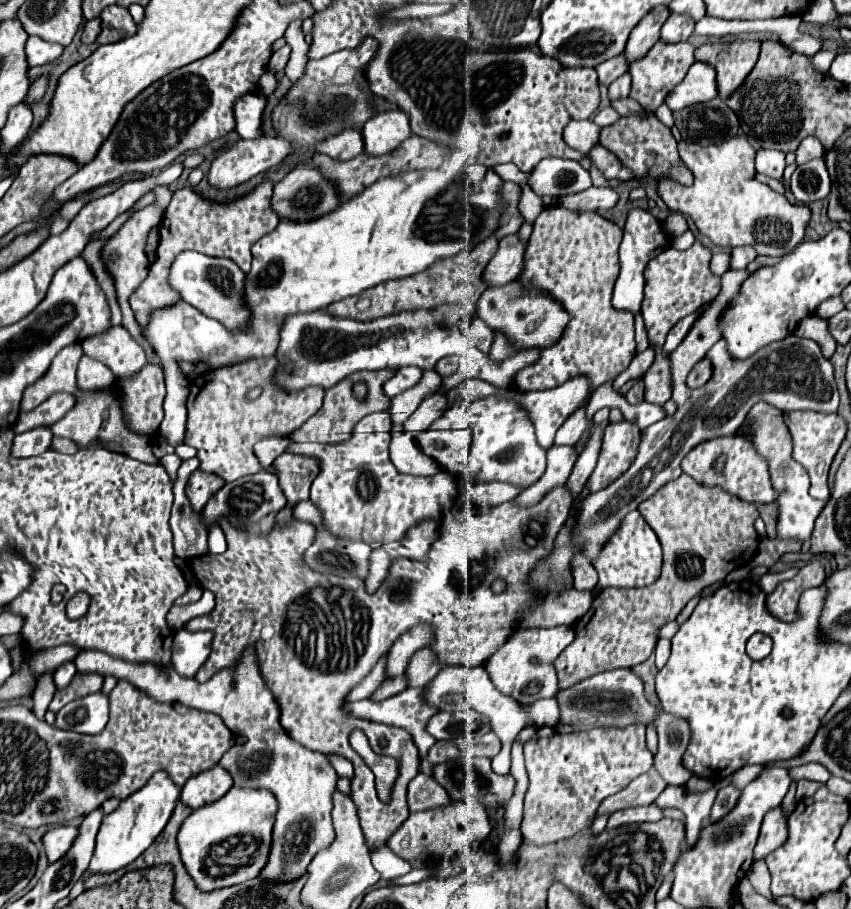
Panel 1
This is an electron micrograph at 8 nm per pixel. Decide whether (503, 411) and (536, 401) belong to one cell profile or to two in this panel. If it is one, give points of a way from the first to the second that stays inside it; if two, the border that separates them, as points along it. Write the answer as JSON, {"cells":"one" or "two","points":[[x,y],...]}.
{"cells":"two","points":[[481,398],[498,396],[522,408],[533,423],[537,442],[546,451]]}

